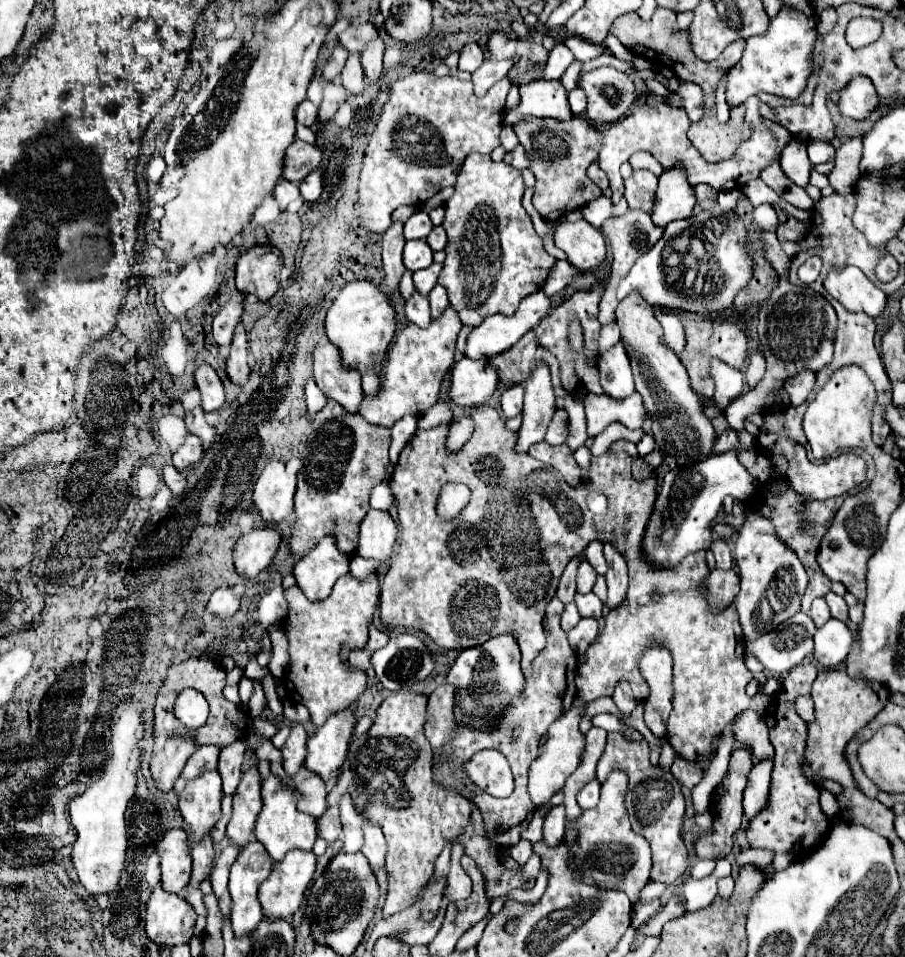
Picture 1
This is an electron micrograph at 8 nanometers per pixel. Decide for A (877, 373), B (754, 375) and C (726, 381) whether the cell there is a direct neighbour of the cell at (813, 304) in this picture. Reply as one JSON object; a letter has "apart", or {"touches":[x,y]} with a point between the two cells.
{"A":{"touches":[834,334]},"B":{"touches":[765,366]},"C":{"touches":[735,398]}}

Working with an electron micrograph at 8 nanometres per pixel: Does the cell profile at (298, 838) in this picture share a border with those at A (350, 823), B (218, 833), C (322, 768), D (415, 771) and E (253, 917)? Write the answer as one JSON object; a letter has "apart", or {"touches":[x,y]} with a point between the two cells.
{"A":"apart","B":"apart","C":"apart","D":{"touches":[316,827]},"E":{"touches":[265,848]}}

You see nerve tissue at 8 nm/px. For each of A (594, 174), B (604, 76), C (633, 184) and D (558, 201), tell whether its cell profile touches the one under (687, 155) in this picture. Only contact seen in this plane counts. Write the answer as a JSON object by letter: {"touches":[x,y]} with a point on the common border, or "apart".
{"A":{"touches":[604,172]},"B":{"touches":[619,118]},"C":{"touches":[623,188]},"D":{"touches":[601,140]}}

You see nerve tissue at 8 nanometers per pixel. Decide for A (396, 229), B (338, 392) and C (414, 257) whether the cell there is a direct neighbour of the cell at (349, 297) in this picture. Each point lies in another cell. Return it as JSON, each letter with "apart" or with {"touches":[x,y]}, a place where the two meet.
{"A":{"touches":[384,291]},"B":{"touches":[342,357]},"C":"apart"}

